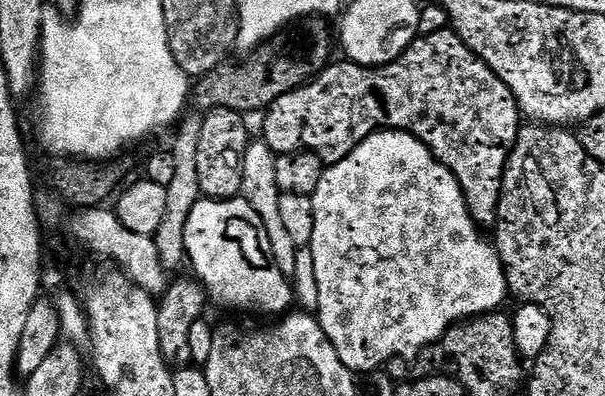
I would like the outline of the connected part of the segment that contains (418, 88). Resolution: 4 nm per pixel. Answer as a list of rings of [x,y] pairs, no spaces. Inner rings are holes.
[[[451,29],[417,37],[404,54],[381,67],[362,67],[354,62],[341,62],[333,62],[315,79],[296,91],[278,97],[267,107],[262,115],[262,139],[269,149],[276,155],[314,151],[323,163],[331,165],[342,161],[363,139],[378,131],[409,132],[417,139],[424,140],[433,157],[446,165],[450,173],[454,173],[472,220],[481,228],[491,228],[496,221],[504,163],[522,126],[522,112],[516,106],[516,98],[508,86]]]

